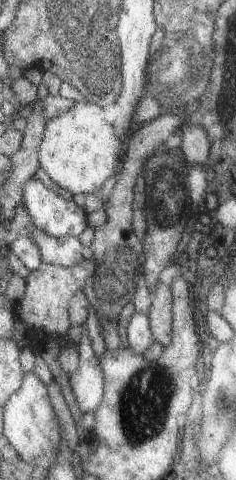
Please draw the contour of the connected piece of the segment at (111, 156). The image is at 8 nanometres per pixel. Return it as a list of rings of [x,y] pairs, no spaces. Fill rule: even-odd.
[[[73,100],[65,112],[55,114],[45,124],[39,144],[39,168],[43,168],[47,178],[71,196],[93,194],[109,176],[117,172],[123,158],[123,148],[125,144],[121,144],[115,136],[115,130],[101,106],[87,100]]]

